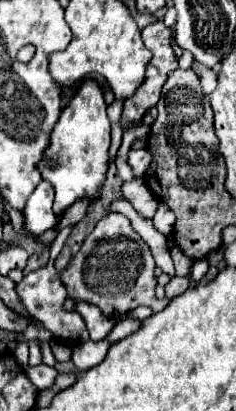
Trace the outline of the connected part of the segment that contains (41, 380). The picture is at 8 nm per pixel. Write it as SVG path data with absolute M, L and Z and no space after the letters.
M39 364L39 366L27 366L25 374L29 376L29 380L31 380L39 390L43 390L43 388L53 386L55 376L57 376L57 370L55 370L55 368L51 368L51 366Z

